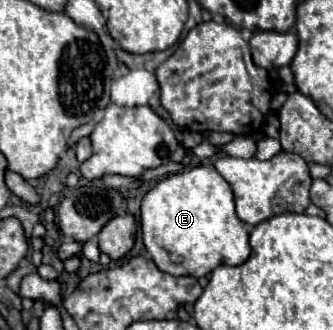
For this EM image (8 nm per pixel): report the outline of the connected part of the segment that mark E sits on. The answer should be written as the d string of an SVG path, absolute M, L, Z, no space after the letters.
M196 166L160 180L140 207L144 246L154 264L172 276L202 278L216 266L240 266L250 256L248 226L236 216L230 184L214 166Z

